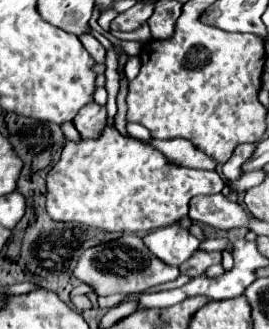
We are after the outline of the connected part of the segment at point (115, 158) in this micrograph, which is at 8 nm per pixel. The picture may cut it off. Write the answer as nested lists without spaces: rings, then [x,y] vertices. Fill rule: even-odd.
[[[105,125],[105,129],[101,131],[99,137],[95,139],[79,139],[79,143],[75,141],[65,141],[63,145],[63,151],[61,151],[61,159],[53,165],[53,169],[49,171],[47,175],[47,201],[45,201],[45,209],[49,213],[49,217],[53,221],[65,221],[65,223],[79,223],[79,225],[87,225],[87,227],[95,227],[95,229],[103,229],[103,231],[115,231],[115,233],[139,233],[139,231],[151,231],[151,229],[159,229],[159,227],[167,227],[167,225],[173,225],[177,223],[181,217],[187,217],[189,213],[189,201],[197,195],[215,195],[215,193],[221,193],[221,189],[225,187],[225,183],[221,185],[221,177],[215,173],[215,171],[203,171],[203,169],[189,169],[189,167],[181,167],[181,165],[175,165],[175,163],[169,163],[167,157],[157,151],[151,143],[143,143],[143,141],[137,141],[137,139],[131,139],[131,137],[125,137],[121,135],[113,125]]]

